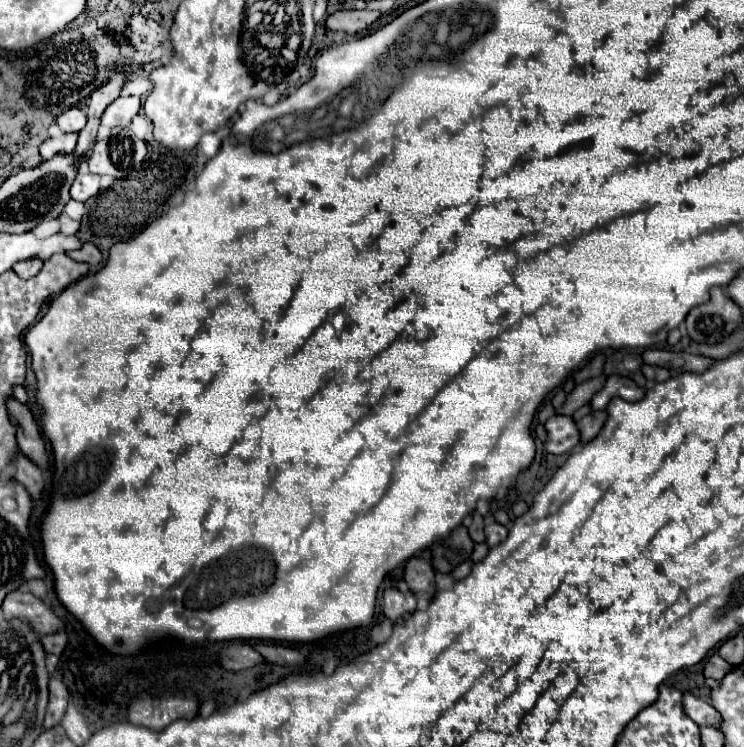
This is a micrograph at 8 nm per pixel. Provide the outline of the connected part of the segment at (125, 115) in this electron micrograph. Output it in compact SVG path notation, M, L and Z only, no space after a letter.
M121 96L113 104L107 106L107 110L101 116L101 126L113 128L113 126L125 126L129 120L139 112L139 98L137 96Z

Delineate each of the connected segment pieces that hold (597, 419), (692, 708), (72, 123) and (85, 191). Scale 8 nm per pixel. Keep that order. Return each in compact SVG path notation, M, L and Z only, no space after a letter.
M597 410L597 412L591 412L589 416L585 416L583 420L579 420L577 424L579 424L585 440L591 440L601 430L605 420L607 420L607 412L605 410Z
M685 694L683 708L685 708L685 712L689 712L689 718L693 718L697 726L721 728L721 714L711 704L705 704L703 700L699 700L691 694Z
M73 106L69 110L65 110L59 118L57 118L57 124L63 132L81 132L85 128L85 122L87 122L87 116L81 108Z
M79 172L73 186L71 186L71 198L85 202L91 196L95 196L101 190L101 176L91 174L91 172Z

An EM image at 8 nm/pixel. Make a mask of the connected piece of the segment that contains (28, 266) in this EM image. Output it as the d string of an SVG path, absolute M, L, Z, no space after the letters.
M31 258L31 260L17 262L17 264L13 266L13 272L17 272L17 276L21 276L23 280L29 280L29 278L33 278L33 276L41 270L41 266L43 266L43 260Z

